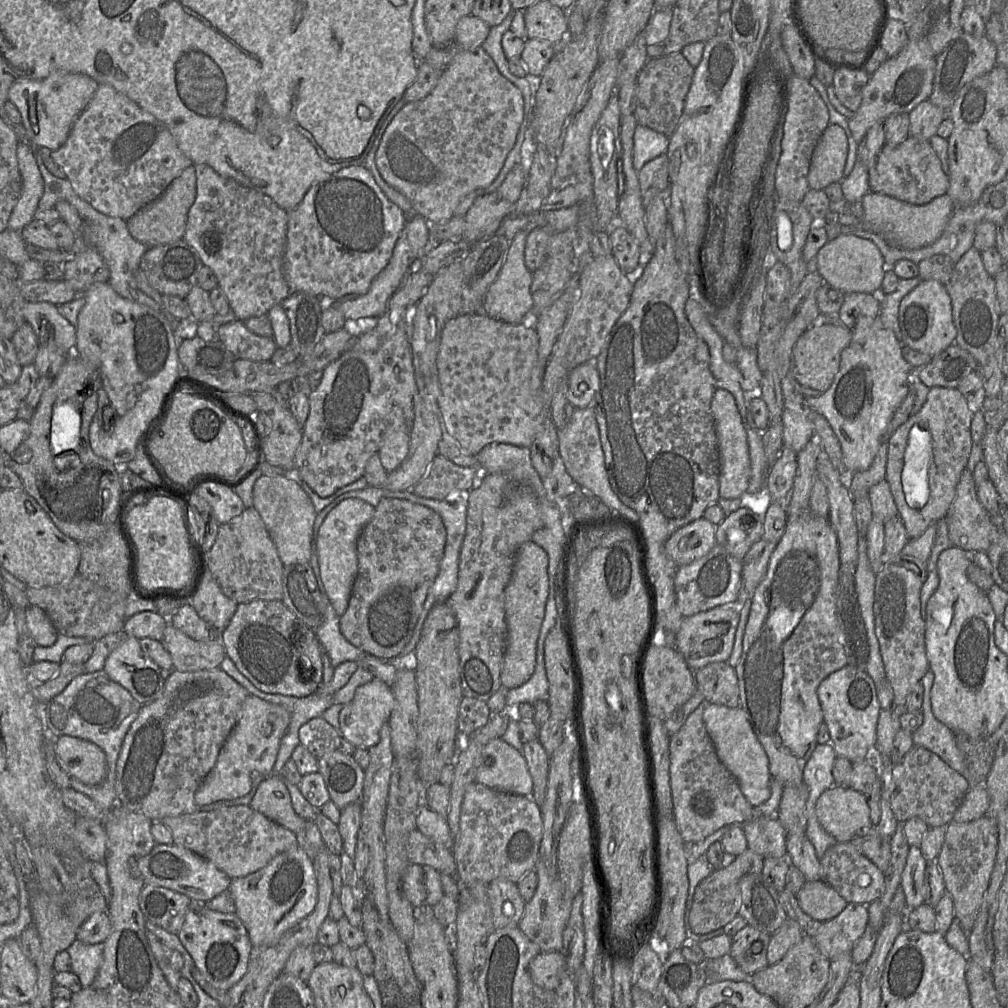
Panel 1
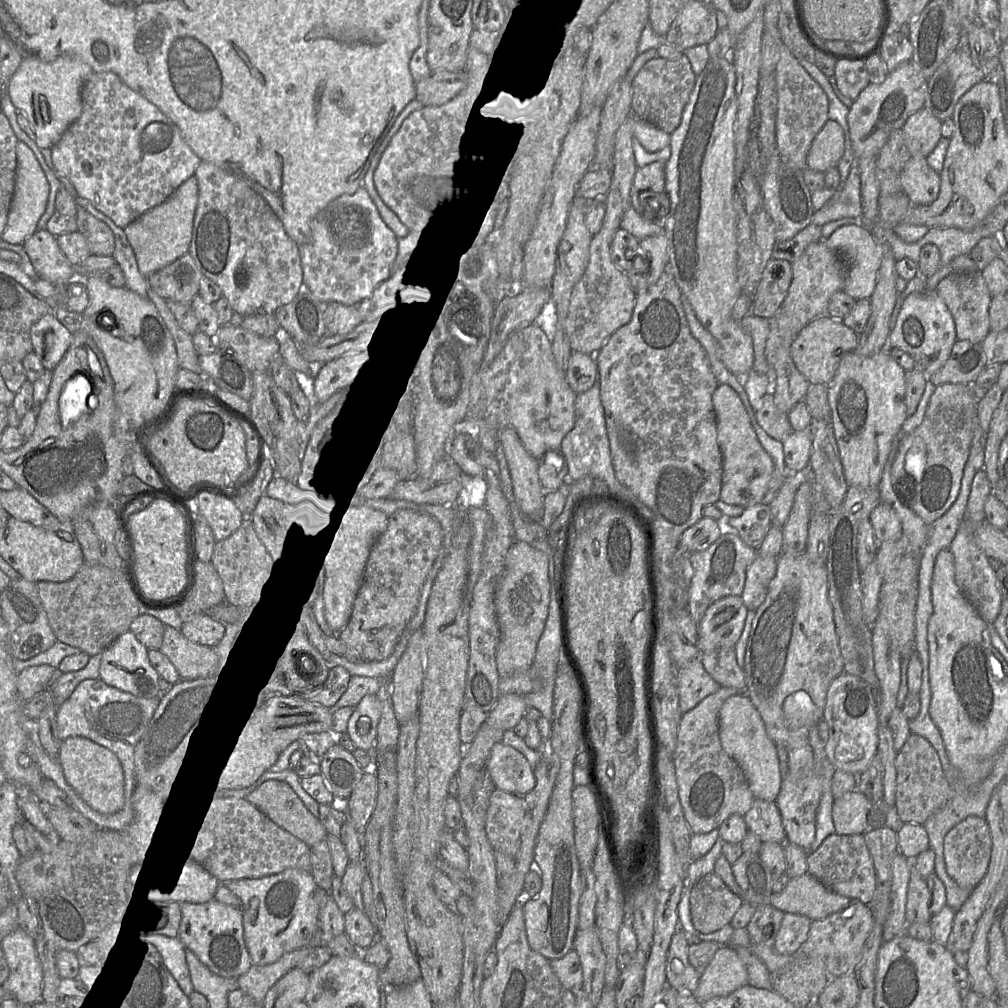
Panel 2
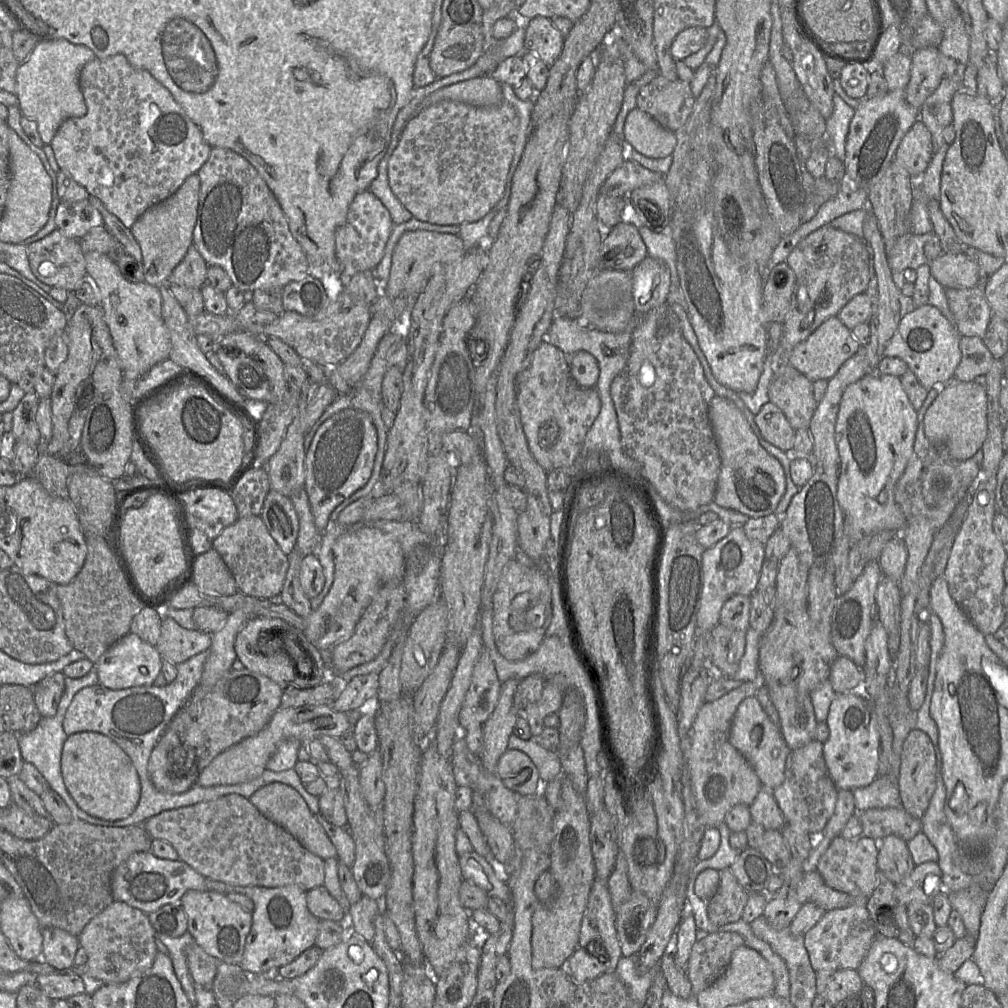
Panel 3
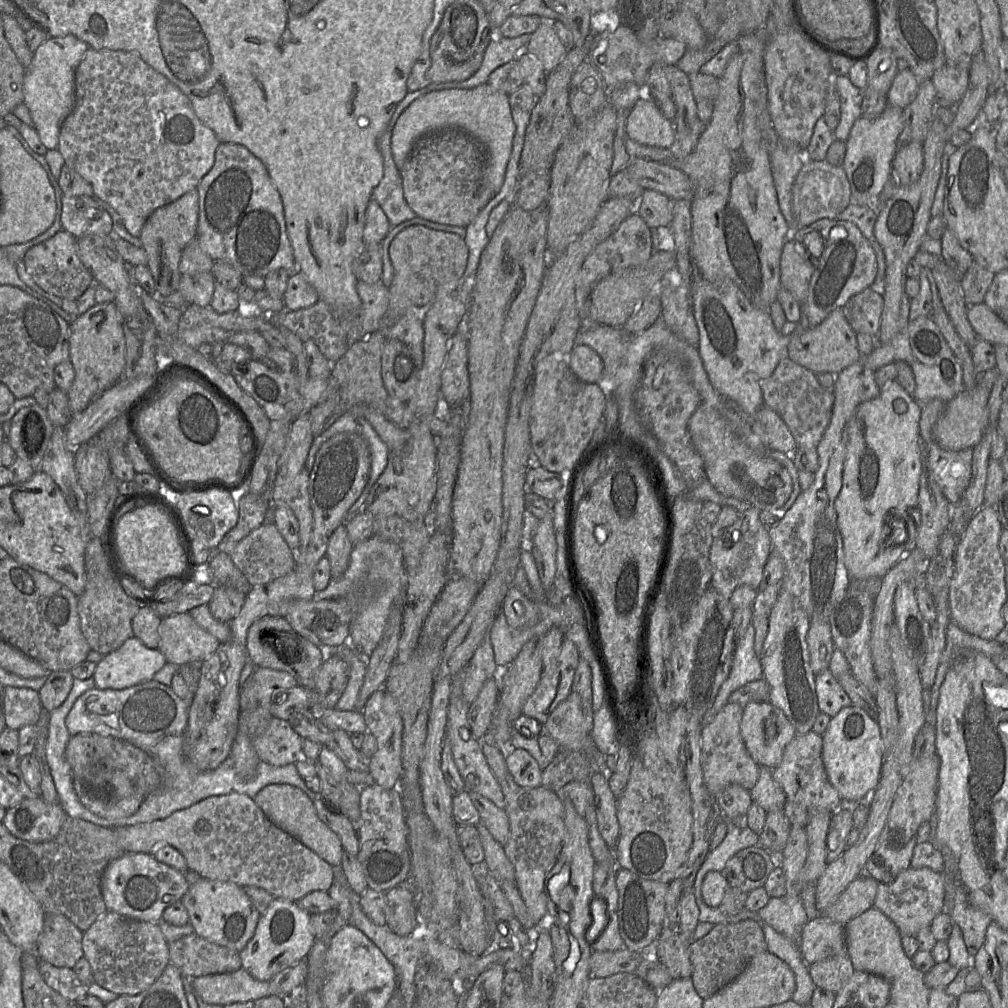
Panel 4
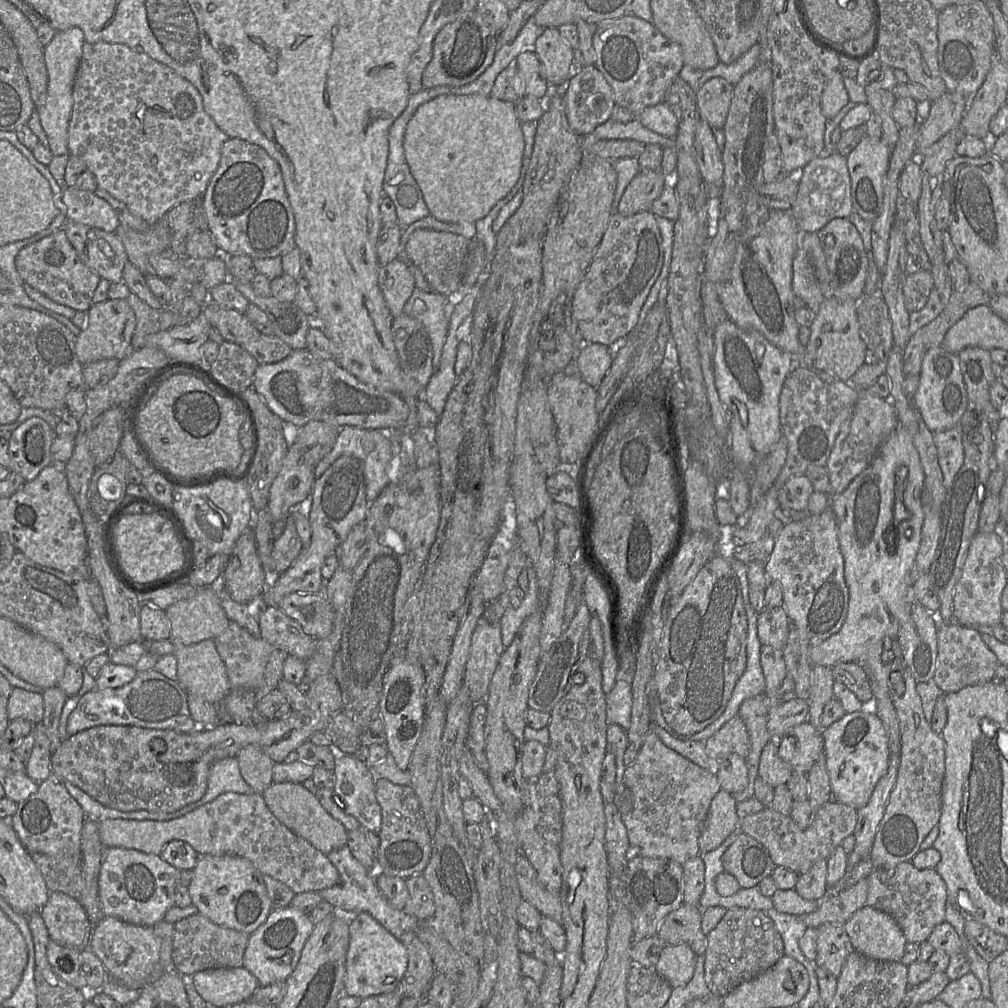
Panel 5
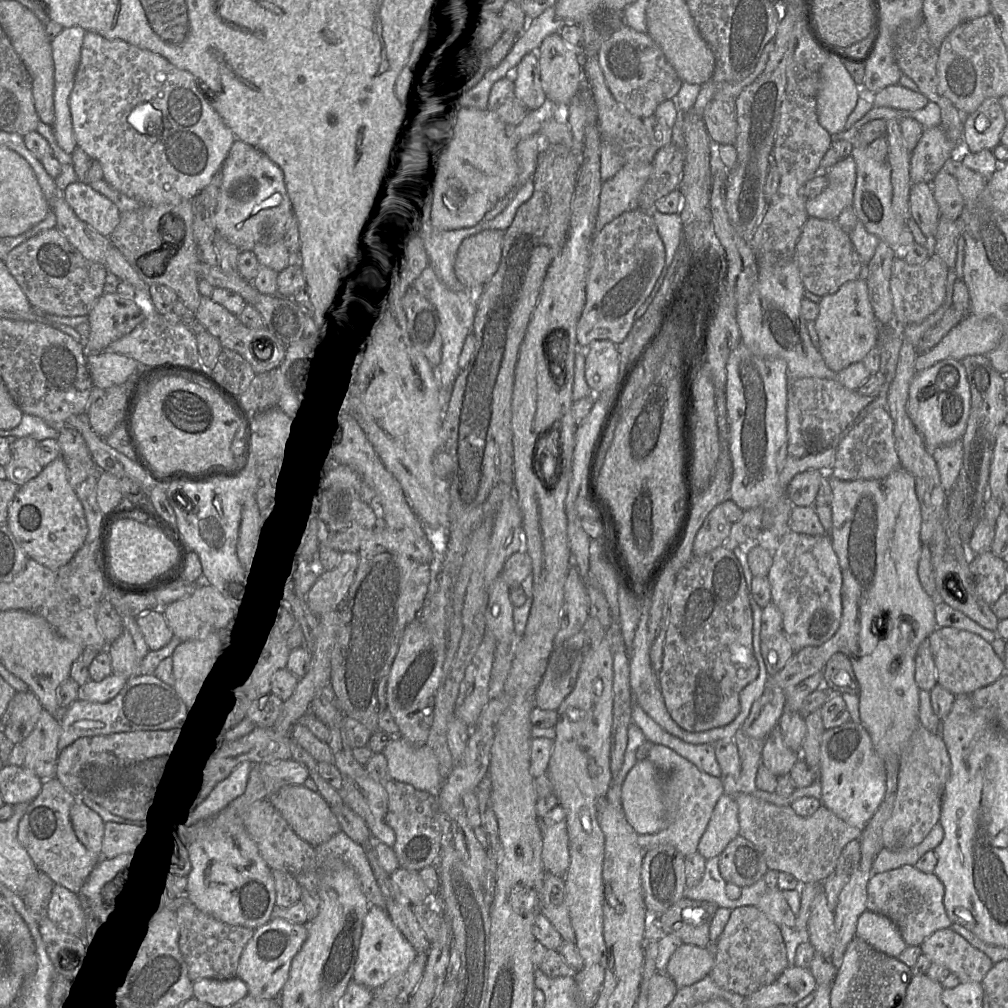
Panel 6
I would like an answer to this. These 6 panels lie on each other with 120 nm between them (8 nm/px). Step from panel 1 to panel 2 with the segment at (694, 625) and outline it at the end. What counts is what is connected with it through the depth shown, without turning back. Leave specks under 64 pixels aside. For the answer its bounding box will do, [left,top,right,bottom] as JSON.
[697,596,747,652]

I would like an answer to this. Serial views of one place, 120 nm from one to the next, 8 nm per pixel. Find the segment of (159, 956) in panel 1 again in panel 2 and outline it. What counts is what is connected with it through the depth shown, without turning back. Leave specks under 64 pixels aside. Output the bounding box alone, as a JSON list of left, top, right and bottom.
[157,935,193,996]

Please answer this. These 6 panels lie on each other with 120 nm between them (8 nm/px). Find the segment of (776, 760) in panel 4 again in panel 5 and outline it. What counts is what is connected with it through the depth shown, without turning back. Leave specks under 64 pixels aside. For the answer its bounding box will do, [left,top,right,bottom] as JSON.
[767,698,808,739]

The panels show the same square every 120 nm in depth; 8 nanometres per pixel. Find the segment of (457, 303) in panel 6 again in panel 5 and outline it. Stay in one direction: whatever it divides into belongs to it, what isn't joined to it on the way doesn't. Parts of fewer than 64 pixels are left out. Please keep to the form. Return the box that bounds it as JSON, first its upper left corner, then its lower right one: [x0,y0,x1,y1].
[402,287,456,369]

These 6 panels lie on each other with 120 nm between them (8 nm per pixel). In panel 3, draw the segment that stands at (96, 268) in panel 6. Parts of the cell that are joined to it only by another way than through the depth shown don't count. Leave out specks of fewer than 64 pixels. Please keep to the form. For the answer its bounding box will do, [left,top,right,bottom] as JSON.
[27,229,87,292]

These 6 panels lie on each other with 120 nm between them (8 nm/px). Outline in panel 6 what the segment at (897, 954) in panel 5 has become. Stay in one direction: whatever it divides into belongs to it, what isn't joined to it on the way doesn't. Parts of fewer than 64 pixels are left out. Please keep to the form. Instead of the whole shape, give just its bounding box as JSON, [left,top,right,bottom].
[856,909,907,958]

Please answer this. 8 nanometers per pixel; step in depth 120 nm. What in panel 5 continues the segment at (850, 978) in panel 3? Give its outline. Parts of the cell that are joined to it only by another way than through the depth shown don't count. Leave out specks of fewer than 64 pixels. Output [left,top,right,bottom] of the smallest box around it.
[813,923,854,977]

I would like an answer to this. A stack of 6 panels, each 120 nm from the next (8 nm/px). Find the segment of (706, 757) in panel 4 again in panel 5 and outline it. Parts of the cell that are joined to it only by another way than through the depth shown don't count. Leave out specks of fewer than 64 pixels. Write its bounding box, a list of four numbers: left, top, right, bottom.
[705,715,749,760]

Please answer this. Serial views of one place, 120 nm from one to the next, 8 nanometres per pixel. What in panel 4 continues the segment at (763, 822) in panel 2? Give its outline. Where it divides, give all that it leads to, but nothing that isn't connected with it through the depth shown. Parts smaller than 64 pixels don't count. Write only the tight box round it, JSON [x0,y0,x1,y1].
[750,766,786,812]

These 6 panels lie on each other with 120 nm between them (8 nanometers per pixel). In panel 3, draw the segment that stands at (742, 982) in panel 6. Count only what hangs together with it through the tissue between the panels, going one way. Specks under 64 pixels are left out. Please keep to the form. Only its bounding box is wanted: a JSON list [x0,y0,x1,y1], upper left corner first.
[687,932,744,995]

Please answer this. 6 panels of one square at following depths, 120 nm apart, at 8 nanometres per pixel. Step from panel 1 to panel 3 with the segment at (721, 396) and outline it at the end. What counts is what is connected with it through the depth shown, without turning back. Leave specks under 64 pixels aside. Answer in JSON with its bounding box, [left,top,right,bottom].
[708,395,786,517]

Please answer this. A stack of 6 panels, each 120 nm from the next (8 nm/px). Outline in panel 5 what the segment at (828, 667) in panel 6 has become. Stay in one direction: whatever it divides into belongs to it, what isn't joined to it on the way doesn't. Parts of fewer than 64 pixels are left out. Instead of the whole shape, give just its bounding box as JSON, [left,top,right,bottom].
[831,662,873,704]

